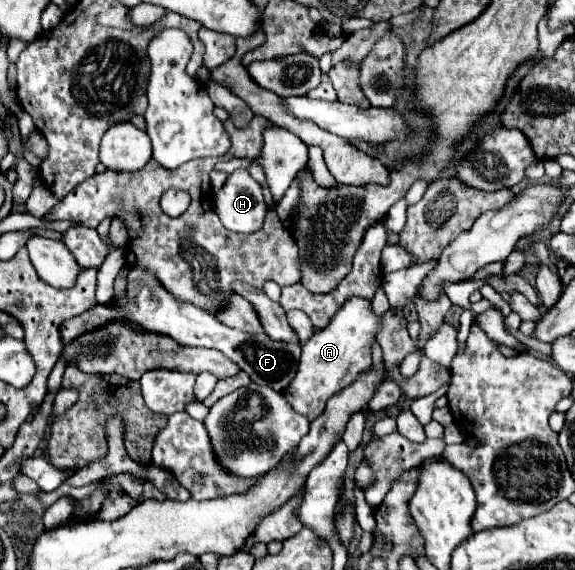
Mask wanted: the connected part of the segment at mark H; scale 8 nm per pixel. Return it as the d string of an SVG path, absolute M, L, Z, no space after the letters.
M239 168L237 172L229 174L223 188L215 194L213 208L227 230L255 232L263 226L263 190L249 174L249 168Z

